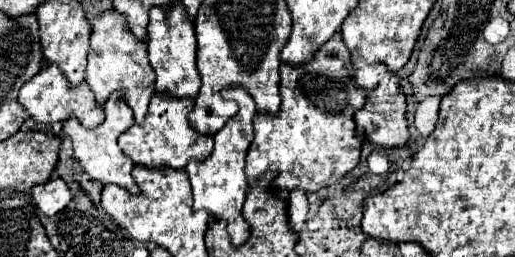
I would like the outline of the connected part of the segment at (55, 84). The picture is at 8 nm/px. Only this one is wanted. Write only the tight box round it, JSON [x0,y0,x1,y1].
[19,64,105,130]

